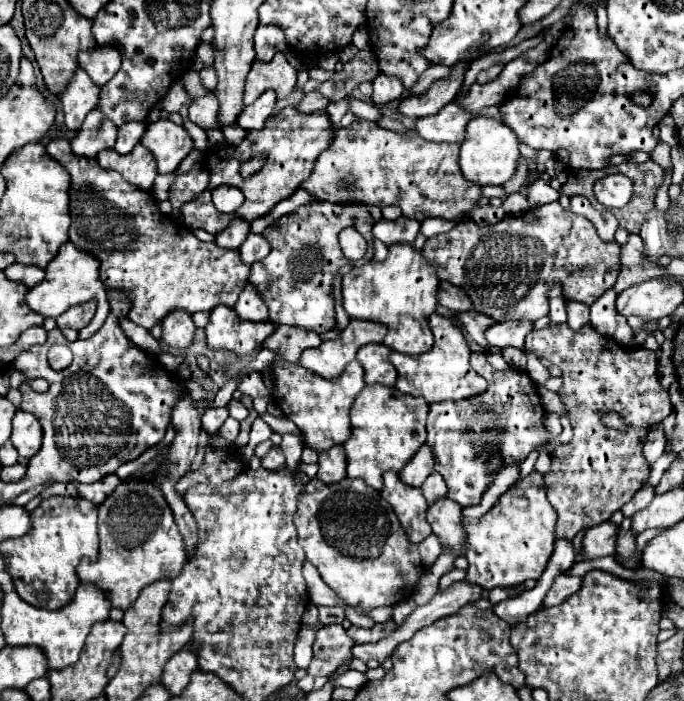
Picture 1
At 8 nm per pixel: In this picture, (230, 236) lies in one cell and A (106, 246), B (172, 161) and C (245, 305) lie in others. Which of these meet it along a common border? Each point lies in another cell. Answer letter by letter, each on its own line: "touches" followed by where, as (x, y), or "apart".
A: touches (224, 248)
B: apart
C: apart

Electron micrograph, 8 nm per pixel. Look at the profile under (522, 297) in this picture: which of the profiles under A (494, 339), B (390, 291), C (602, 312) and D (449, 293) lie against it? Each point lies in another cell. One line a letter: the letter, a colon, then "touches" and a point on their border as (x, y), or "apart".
A: touches (516, 319)
B: touches (431, 264)
C: touches (599, 297)
D: touches (460, 288)

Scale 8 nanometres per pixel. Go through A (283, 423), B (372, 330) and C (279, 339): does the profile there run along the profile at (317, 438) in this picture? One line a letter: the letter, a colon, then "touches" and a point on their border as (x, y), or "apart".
A: touches (295, 425)
B: touches (321, 376)
C: touches (286, 360)

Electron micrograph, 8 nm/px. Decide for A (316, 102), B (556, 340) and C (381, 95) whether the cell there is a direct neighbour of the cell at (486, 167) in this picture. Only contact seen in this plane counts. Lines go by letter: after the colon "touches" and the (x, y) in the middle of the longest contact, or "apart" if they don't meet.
A: apart
B: apart
C: apart

